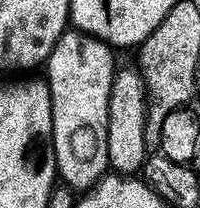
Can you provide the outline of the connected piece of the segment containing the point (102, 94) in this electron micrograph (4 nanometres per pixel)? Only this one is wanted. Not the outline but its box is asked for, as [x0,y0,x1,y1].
[44,28,116,192]

